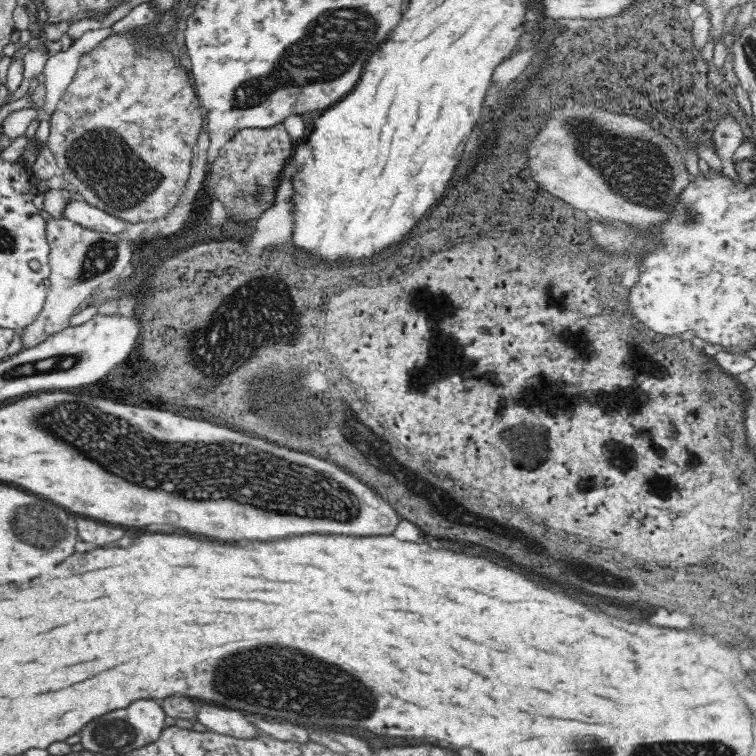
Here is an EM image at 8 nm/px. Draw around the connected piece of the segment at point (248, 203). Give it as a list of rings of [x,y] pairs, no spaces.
[[[281,123],[270,128],[246,129],[236,133],[212,164],[212,172],[218,177],[214,195],[222,202],[229,218],[258,218],[262,211],[272,206],[274,189],[278,187],[278,174],[282,163],[288,160],[294,144],[287,137]]]

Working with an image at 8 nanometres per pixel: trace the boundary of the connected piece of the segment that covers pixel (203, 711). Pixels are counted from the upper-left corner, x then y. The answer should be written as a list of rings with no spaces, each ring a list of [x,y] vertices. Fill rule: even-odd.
[[[196,706],[195,716],[208,731],[236,738],[259,734],[241,714],[238,714],[238,710],[226,710],[216,706]]]

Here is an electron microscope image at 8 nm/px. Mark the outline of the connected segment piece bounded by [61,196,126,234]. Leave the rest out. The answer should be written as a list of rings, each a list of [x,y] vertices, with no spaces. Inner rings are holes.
[[[68,196],[66,204],[64,204],[61,218],[75,222],[83,227],[100,232],[118,234],[120,230],[124,230],[123,220],[118,220],[115,216],[110,216],[89,204],[79,196]]]

